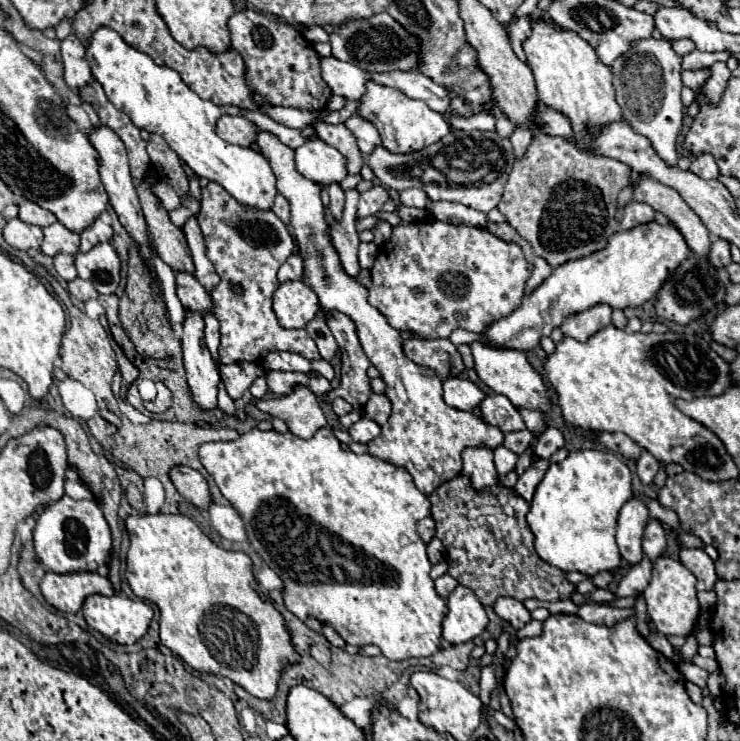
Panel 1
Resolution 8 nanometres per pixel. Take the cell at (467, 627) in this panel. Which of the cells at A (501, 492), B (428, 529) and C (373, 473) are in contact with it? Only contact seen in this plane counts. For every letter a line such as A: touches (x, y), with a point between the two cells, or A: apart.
A: touches (473, 592)
B: apart
C: touches (442, 620)

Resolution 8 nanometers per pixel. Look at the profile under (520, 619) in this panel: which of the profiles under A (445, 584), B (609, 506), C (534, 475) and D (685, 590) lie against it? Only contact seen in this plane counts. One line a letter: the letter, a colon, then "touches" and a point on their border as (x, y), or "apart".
A: apart
B: apart
C: apart
D: apart

